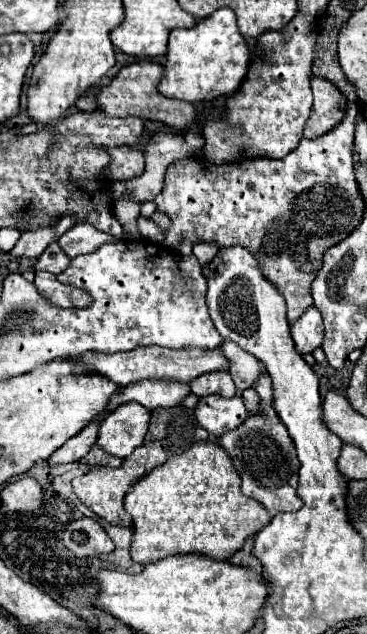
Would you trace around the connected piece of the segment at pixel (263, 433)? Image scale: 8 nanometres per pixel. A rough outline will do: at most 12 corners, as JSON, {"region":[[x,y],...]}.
{"region":[[264,372],[262,414],[222,434],[242,492],[270,516],[302,508],[294,442]]}

